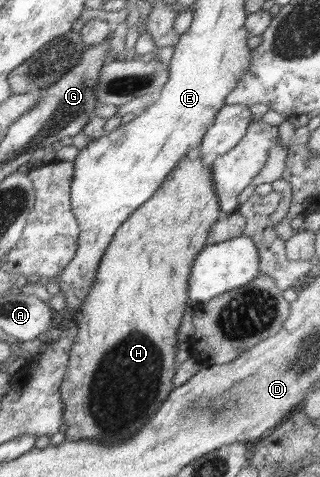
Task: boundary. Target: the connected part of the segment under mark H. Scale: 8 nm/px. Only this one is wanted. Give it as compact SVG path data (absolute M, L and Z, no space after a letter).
M185 155L175 164L175 168L169 171L165 180L157 188L157 191L133 213L130 213L127 219L114 232L97 265L95 279L93 279L93 283L91 283L91 287L89 287L89 291L87 291L87 295L85 295L85 299L83 299L83 303L79 307L78 318L76 318L77 333L70 347L66 371L62 375L59 391L64 407L62 424L58 430L63 431L65 440L78 441L79 439L89 439L90 441L99 441L102 445L114 445L123 439L132 437L157 412L160 404L168 397L172 386L171 379L175 374L175 352L177 352L178 346L177 329L183 311L189 305L187 304L187 280L189 280L189 272L191 272L191 262L193 262L197 252L206 244L208 229L215 223L219 214L219 200L217 200L213 184L209 162L201 158L201 156L191 159L191 157Z

